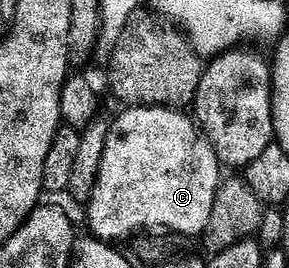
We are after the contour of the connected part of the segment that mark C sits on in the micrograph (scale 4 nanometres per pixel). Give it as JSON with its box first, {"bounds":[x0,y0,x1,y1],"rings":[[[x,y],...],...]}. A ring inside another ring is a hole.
{"bounds":[86,107,221,243],"rings":[[[162,107],[128,108],[115,122],[110,122],[107,131],[105,155],[86,206],[87,217],[91,220],[90,232],[98,240],[108,243],[119,243],[115,241],[130,238],[140,231],[155,231],[151,230],[155,228],[184,238],[198,238],[209,223],[209,215],[213,215],[213,203],[221,184],[219,172],[221,166],[215,152],[186,112]]]}

